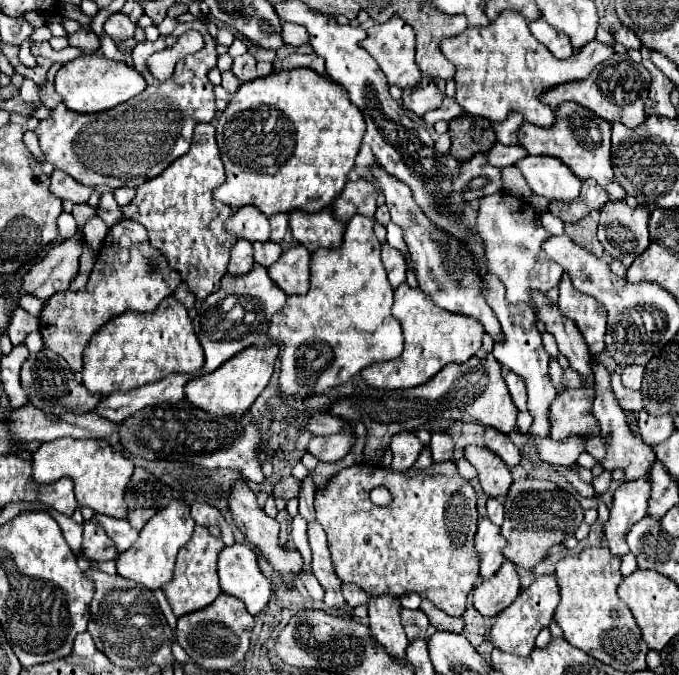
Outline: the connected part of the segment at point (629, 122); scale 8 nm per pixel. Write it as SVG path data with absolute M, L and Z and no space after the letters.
M624 59L618 63L602 63L600 67L596 67L596 71L592 71L592 75L588 79L564 83L560 87L554 87L552 91L546 91L542 95L542 103L548 105L552 111L556 111L562 103L570 101L570 103L590 109L592 113L600 115L608 123L618 121L630 129L636 129L646 119L644 101L648 97L650 83L652 83L652 77L642 63L634 63L632 59Z

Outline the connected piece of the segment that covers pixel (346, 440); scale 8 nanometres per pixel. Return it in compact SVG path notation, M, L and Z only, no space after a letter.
M344 431L344 435L326 435L326 437L314 437L308 443L308 453L314 455L318 461L334 463L340 461L352 447L352 435Z

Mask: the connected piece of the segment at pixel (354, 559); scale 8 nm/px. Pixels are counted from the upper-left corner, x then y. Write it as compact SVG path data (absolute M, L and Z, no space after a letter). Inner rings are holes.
M452 461L434 463L428 469L408 469L402 473L385 471L377 465L358 463L342 469L330 483L316 493L316 521L328 535L332 565L342 583L356 583L370 597L390 593L394 597L418 593L422 599L432 601L440 611L462 617L466 599L478 581L480 559L474 549L474 535L478 529L476 493L472 485L460 477ZM374 487L386 487L392 493L392 503L378 507L370 501Z

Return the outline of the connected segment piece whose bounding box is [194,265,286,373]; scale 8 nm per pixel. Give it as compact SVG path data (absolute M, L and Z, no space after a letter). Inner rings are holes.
M252 267L248 271L248 275L240 275L240 277L232 277L226 275L222 279L222 287L216 295L210 295L202 307L198 309L198 317L194 319L194 331L204 347L204 355L206 355L206 363L204 363L204 371L202 373L212 373L214 369L218 369L222 363L226 363L228 359L232 359L236 353L240 353L246 347L252 347L254 341L258 339L258 335L262 335L264 331L268 331L268 323L272 319L272 315L276 311L280 311L280 307L284 307L286 303L286 295L284 291L280 291L280 287L276 287L276 283L272 283L272 279L266 273L266 267ZM234 295L238 301L238 305L242 305L246 309L246 315L242 319L230 319L230 311L222 311L222 303L226 297Z

